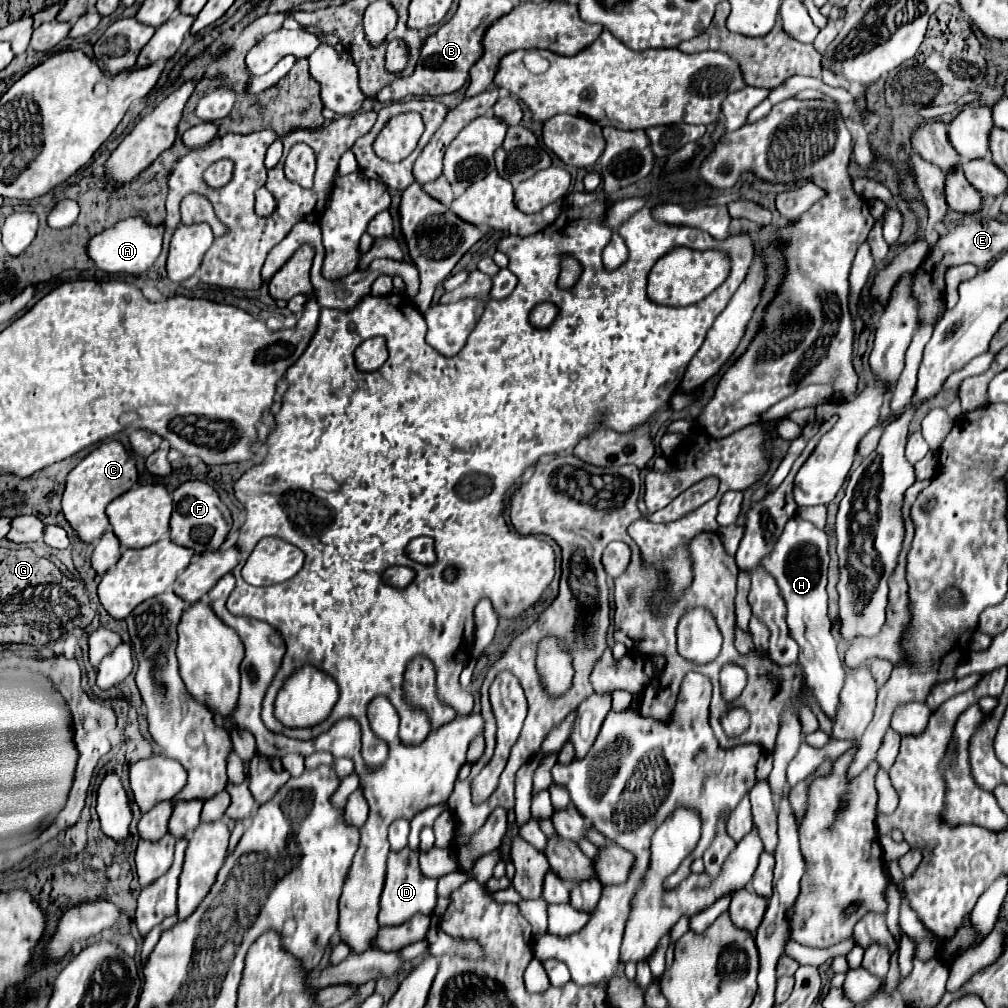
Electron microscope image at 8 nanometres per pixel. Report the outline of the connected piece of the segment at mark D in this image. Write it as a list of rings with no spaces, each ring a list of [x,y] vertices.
[[[403,848],[401,852],[391,852],[387,860],[387,876],[385,888],[381,894],[381,910],[379,910],[379,926],[397,926],[409,920],[413,914],[431,914],[437,900],[437,880],[427,878],[419,870],[419,852],[411,848]]]

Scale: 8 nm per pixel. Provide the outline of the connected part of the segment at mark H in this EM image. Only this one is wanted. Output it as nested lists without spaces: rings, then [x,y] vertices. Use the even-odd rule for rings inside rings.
[[[793,516],[785,524],[781,540],[777,540],[773,552],[761,560],[761,568],[765,568],[777,580],[781,598],[787,604],[787,624],[791,638],[801,648],[799,664],[805,670],[807,686],[813,690],[821,710],[827,716],[833,716],[839,706],[839,692],[843,688],[845,670],[837,654],[837,642],[831,636],[831,620],[827,616],[827,566],[827,534],[799,516]]]

